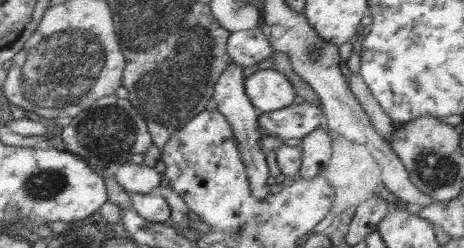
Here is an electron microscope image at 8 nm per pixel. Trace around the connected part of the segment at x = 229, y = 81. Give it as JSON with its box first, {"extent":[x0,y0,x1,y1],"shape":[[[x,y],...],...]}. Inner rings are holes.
{"extent":[212,60,269,200],"shape":[[[230,60],[229,66],[225,72],[221,74],[214,89],[212,99],[217,103],[217,111],[227,117],[227,122],[231,125],[231,131],[235,133],[235,141],[239,145],[239,153],[243,157],[245,163],[246,173],[250,182],[250,191],[253,196],[259,200],[263,200],[269,193],[269,185],[267,185],[267,178],[269,178],[269,166],[266,162],[266,156],[263,150],[259,148],[259,131],[258,131],[258,116],[259,111],[253,107],[251,100],[247,97],[245,91],[245,80],[243,76],[244,67],[235,64]]]}

